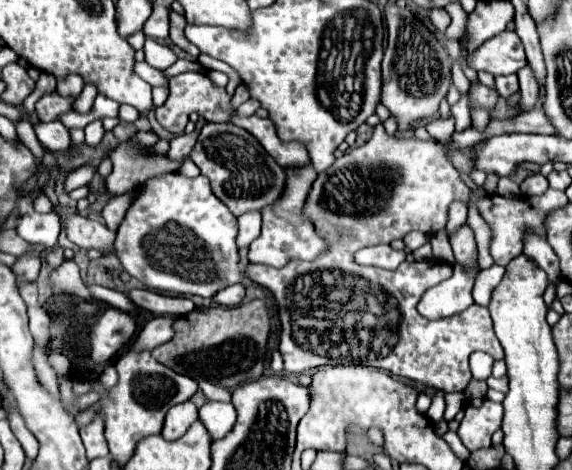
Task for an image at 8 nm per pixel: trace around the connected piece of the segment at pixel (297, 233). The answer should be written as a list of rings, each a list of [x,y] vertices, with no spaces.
[[[308,163],[304,167],[286,167],[284,173],[286,173],[286,183],[282,195],[272,205],[262,209],[262,233],[258,239],[250,243],[250,251],[248,251],[250,263],[284,267],[292,259],[314,261],[318,255],[322,255],[328,249],[326,241],[316,233],[310,219],[304,215],[306,197],[318,175],[316,169],[312,167],[312,163]]]

